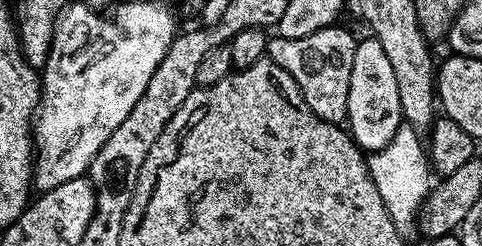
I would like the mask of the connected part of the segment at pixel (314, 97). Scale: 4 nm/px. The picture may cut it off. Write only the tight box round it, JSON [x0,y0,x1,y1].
[266,25,357,125]

